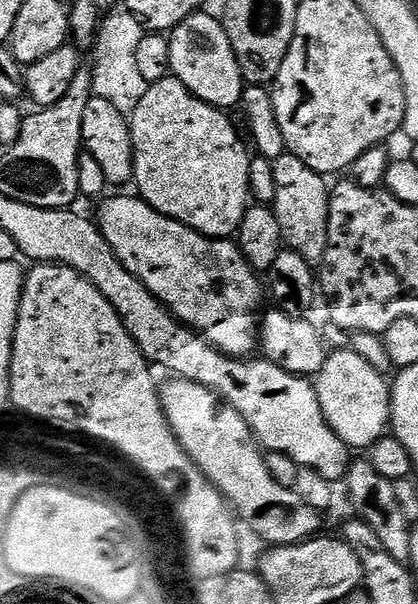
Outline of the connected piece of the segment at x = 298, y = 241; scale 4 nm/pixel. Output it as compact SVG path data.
M290 153L272 162L276 201L274 209L280 237L283 245L302 257L309 264L320 264L324 261L328 243L328 199L330 186L327 186L325 175L314 172L302 160Z

